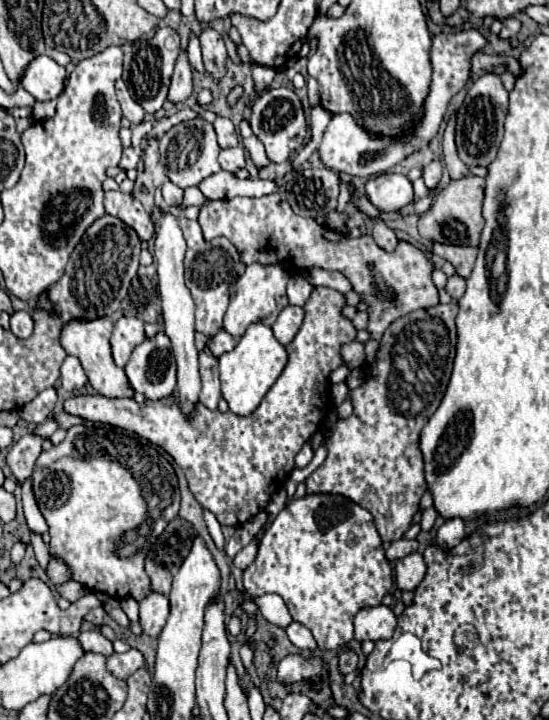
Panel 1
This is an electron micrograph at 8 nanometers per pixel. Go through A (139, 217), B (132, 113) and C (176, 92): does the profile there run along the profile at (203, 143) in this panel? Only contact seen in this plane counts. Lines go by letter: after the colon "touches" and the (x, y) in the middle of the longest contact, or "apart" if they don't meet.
A: apart
B: apart
C: apart

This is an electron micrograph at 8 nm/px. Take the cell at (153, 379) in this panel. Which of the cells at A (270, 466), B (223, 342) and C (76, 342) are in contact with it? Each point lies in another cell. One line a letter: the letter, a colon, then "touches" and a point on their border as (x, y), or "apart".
A: touches (160, 399)
B: apart
C: touches (128, 380)

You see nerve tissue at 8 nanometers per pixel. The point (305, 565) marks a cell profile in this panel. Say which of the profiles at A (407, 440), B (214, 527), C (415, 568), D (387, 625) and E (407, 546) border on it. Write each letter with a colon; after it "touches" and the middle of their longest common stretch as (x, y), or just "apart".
A: touches (355, 503)
B: apart
C: touches (393, 575)
D: touches (357, 613)
E: touches (387, 558)

